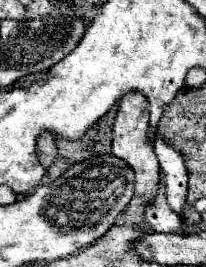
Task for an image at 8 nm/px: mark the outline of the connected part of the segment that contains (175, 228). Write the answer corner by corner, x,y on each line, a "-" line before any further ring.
160,177
158,193
146,207
146,221
154,231
172,231
172,233
184,233
182,231
182,219
178,213
174,213
166,201
164,195
164,177

